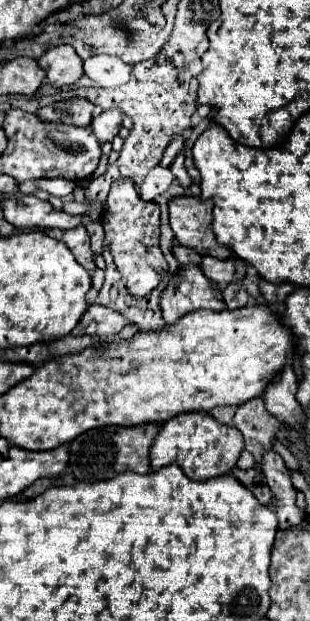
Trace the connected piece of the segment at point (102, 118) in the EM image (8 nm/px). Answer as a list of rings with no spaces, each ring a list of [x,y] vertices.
[[[112,109],[112,111],[104,111],[100,115],[96,115],[90,123],[90,131],[96,135],[96,139],[100,143],[106,143],[106,141],[112,141],[114,135],[118,135],[122,127],[122,113]]]

